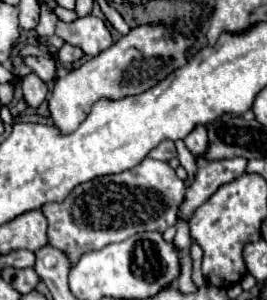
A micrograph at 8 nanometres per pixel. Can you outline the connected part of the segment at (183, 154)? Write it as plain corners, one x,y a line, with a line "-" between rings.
178,139
176,141
176,149
178,149
178,159
180,159
180,165
186,169
186,173
188,173
188,179
186,179
186,187
190,187
192,185
192,181
194,181
194,177
196,177
196,169
198,169
198,163
196,163
196,159
192,157
192,153
184,147
184,143

